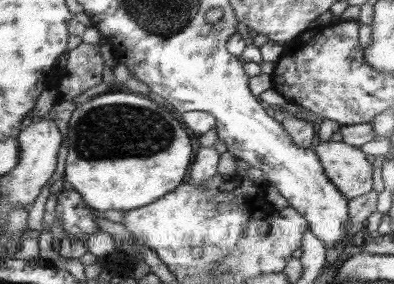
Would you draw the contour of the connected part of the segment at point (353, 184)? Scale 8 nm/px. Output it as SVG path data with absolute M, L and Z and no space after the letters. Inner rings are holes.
M320 141L314 152L326 176L350 200L372 190L372 164L361 147L344 141Z

